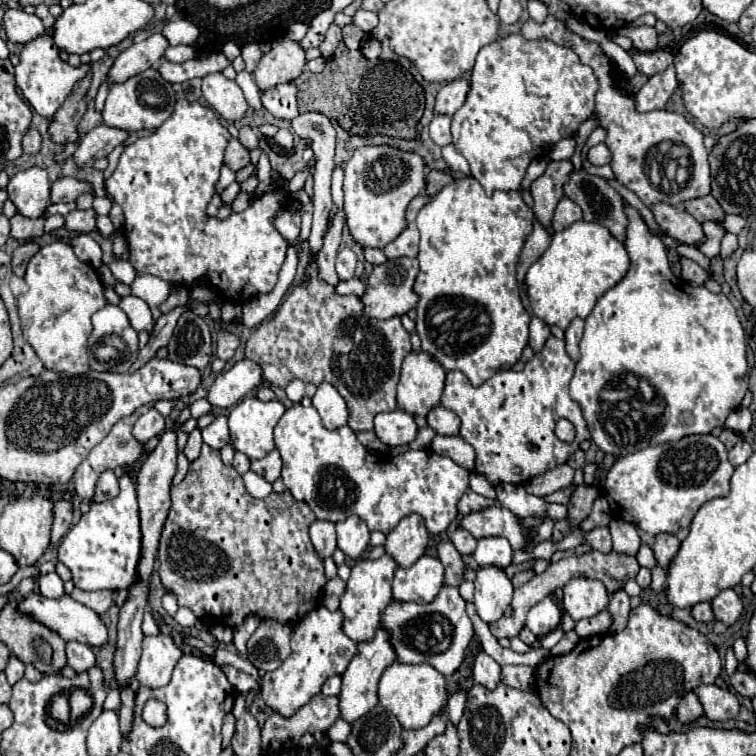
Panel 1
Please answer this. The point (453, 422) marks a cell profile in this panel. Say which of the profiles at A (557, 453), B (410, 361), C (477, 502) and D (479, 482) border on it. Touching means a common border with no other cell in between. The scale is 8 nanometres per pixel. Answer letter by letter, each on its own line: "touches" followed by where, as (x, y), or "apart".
A: touches (455, 413)
B: touches (431, 408)
C: apart
D: apart

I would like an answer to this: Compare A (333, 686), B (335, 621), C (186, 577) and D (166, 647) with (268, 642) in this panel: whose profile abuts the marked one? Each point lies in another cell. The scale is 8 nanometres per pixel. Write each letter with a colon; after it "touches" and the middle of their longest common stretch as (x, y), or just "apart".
A: apart
B: touches (288, 655)
C: touches (278, 622)
D: apart

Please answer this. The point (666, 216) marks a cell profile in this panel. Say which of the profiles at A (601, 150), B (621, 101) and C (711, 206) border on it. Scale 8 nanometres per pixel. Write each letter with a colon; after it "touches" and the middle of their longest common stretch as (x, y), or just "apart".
A: apart
B: touches (665, 202)
C: touches (690, 215)

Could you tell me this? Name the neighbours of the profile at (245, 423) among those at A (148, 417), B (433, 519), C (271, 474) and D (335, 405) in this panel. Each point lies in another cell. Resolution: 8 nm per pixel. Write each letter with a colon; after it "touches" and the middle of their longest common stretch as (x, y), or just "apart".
A: apart
B: touches (275, 426)
C: touches (264, 455)
D: apart

